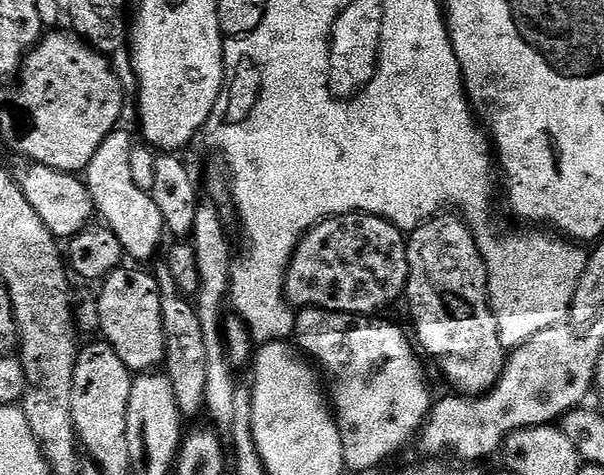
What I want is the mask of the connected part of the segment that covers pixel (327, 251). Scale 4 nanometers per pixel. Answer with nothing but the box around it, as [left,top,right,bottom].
[283,214,408,316]

